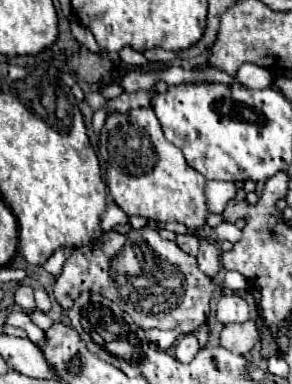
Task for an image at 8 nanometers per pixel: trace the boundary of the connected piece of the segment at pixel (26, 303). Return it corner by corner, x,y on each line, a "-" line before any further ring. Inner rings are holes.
20,286
20,288
16,290
16,304
18,304
20,308
24,308
26,312
34,310
34,308
36,308
36,304
34,304
34,290
32,290
30,286

